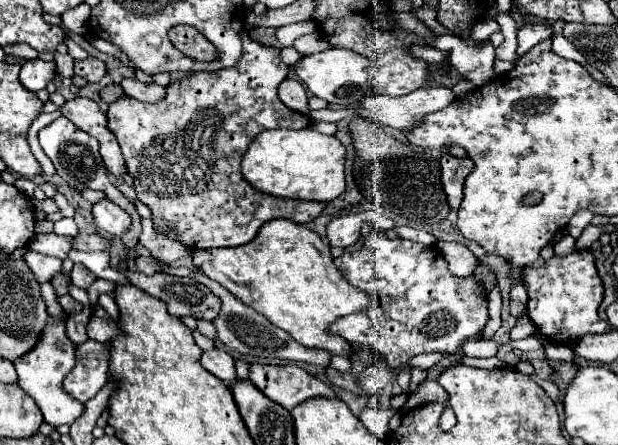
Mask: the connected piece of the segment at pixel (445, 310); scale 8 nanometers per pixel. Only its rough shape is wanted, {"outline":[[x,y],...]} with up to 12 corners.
{"outline":[[373,230],[335,258],[371,296],[365,340],[395,368],[489,320],[483,284],[435,246]]}

